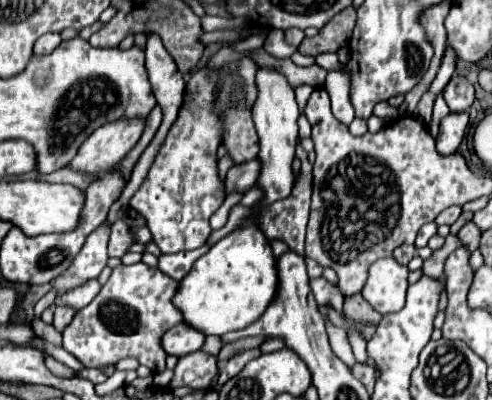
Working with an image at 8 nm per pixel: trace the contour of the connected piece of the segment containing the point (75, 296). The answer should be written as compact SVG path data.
M89 280L80 287L77 287L61 297L55 299L56 306L70 306L77 310L84 308L99 293L101 284L97 281Z

